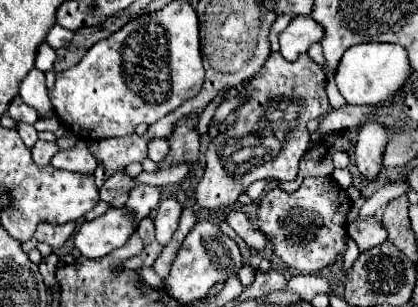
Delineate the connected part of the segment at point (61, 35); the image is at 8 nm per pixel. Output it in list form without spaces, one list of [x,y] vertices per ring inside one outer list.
[[[54,25],[46,37],[46,43],[52,49],[60,49],[60,47],[66,47],[72,41],[72,37],[74,37],[74,33],[70,29],[64,29],[62,25]]]

